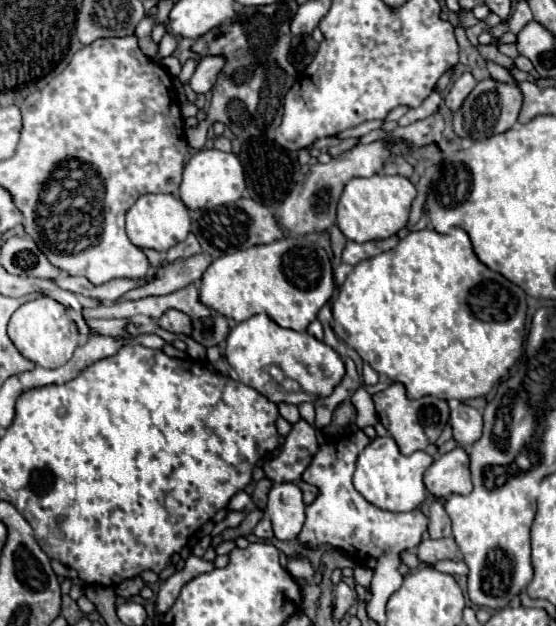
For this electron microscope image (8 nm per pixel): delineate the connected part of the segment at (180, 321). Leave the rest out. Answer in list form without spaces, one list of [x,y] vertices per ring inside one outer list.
[[[169,309],[165,311],[159,319],[157,319],[157,325],[165,331],[171,331],[171,333],[185,333],[187,335],[187,327],[191,327],[191,319],[183,313],[183,311],[177,311],[177,309]]]

